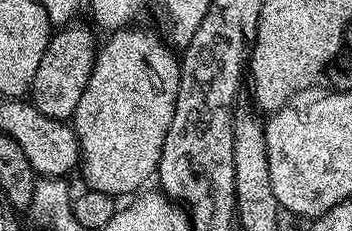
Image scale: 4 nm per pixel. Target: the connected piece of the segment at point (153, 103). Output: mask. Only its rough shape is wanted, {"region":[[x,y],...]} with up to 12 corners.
{"region":[[137,25],[100,44],[71,126],[90,191],[156,176],[181,64]]}

